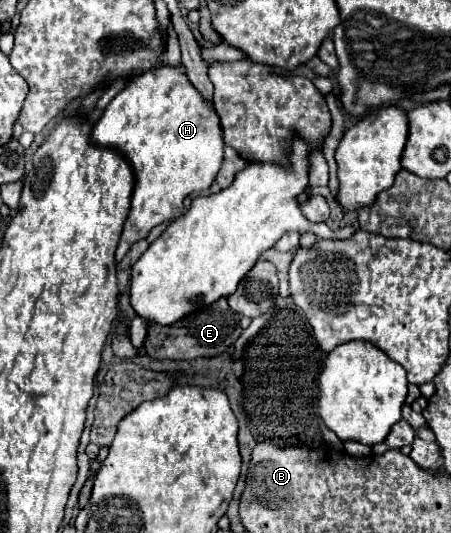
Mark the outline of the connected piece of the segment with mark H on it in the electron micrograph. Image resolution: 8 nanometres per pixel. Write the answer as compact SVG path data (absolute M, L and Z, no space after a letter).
M160 66L128 82L106 106L90 138L94 146L122 154L134 172L130 214L116 250L118 262L128 248L144 240L154 226L182 216L184 198L196 190L210 188L224 156L220 118L212 106L206 106L206 102L198 98L198 90L194 90L186 74L182 74L182 66Z

